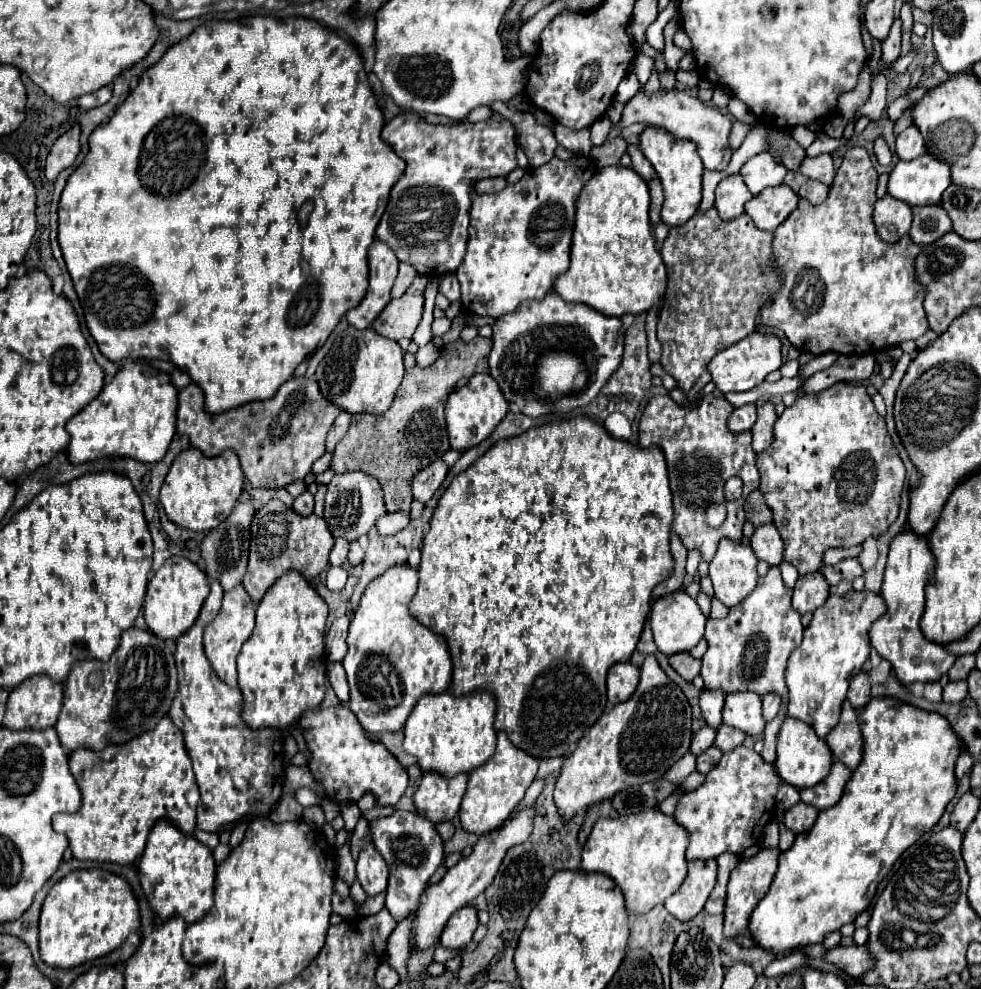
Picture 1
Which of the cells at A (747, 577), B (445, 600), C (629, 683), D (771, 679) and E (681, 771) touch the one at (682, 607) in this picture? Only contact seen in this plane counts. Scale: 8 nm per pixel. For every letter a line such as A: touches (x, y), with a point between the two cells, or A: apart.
A: apart
B: touches (650, 610)
C: apart
D: touches (704, 628)
E: apart

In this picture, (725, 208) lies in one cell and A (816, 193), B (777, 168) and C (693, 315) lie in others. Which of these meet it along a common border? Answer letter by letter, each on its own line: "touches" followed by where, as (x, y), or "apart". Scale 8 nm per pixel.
A: apart
B: touches (745, 184)
C: touches (725, 219)

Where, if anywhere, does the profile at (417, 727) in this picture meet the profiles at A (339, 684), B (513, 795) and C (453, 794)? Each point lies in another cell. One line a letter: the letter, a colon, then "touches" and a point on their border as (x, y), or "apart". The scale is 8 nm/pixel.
A: apart
B: touches (489, 757)
C: touches (443, 775)

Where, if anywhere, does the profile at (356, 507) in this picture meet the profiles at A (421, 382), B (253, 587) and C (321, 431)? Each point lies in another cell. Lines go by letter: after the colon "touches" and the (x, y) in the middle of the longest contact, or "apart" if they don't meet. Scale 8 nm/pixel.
A: touches (374, 477)
B: touches (328, 527)
C: apart

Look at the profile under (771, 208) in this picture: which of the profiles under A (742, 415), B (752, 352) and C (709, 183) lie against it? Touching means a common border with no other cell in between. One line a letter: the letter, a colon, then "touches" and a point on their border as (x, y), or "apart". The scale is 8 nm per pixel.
A: apart
B: apart
C: apart

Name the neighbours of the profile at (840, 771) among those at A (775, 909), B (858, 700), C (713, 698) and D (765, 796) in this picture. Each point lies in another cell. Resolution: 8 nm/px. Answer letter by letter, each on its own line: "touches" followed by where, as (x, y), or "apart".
A: touches (840, 796)
B: apart
C: apart
D: apart

